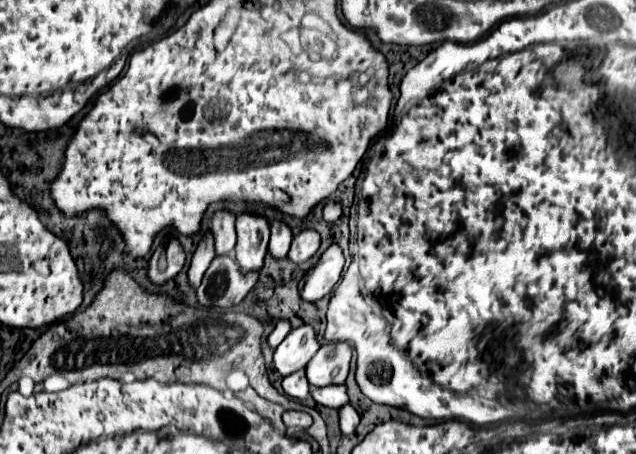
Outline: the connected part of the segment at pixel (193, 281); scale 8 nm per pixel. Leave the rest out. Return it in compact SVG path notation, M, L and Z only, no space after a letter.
M204 233L202 241L198 243L194 255L192 255L192 265L190 265L190 271L188 271L188 279L190 279L190 285L192 287L198 287L208 265L212 263L212 259L216 257L216 249L214 249L214 237L212 233Z

